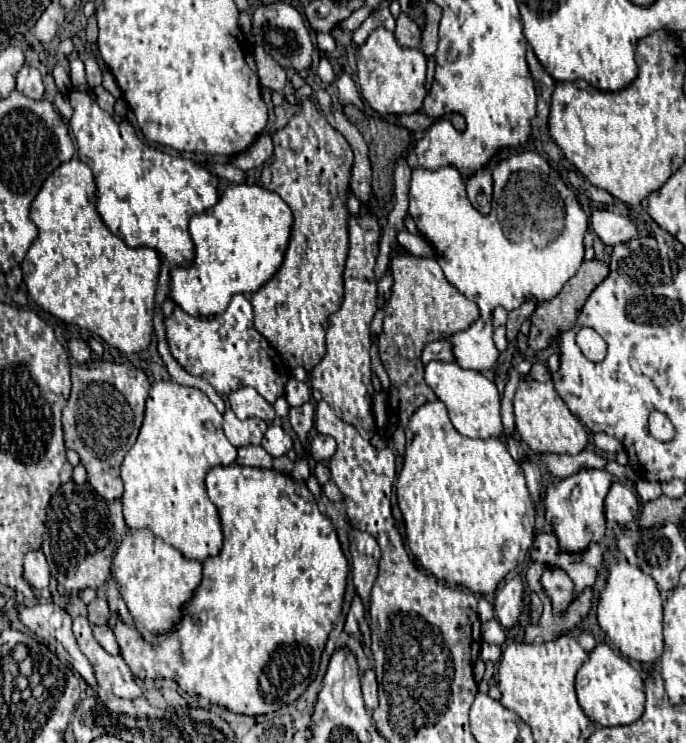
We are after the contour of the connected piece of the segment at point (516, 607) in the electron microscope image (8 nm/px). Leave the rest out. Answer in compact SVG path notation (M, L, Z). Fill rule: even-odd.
M519 577L511 579L509 583L503 585L501 591L497 591L497 597L495 597L495 615L497 615L497 621L503 625L503 627L511 627L517 617L521 615L521 607L523 607L523 581Z

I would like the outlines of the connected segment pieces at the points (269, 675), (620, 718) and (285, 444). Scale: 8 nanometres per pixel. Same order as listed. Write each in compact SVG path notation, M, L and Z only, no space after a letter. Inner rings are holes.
M227 465L227 467L213 467L207 473L207 493L209 499L215 503L219 517L221 517L221 525L223 525L223 537L225 543L221 547L221 553L217 557L209 557L203 561L203 581L199 585L199 589L195 591L193 599L187 601L185 609L183 609L183 619L179 625L175 625L173 631L159 635L155 639L143 639L139 635L139 631L135 631L133 627L117 621L115 623L115 637L117 643L121 647L121 655L127 661L127 665L131 667L131 671L141 677L141 679L155 679L155 677L165 677L165 679L175 679L179 683L179 687L189 693L189 695L205 695L205 699L209 699L215 705L227 707L233 713L243 713L243 715L267 715L273 713L277 709L281 709L283 705L293 703L295 699L301 697L301 693L309 687L309 683L315 679L317 671L319 671L319 661L321 661L321 653L325 649L327 637L333 629L335 619L341 613L341 605L343 605L343 595L345 595L345 587L347 587L347 573L349 573L349 563L347 557L341 549L339 537L333 529L333 523L319 511L315 497L311 495L311 491L307 489L305 481L295 481L293 477L275 471L275 469L261 469L261 467L243 467L243 465Z
M599 643L583 667L577 671L577 699L585 715L605 727L613 725L629 725L643 715L645 707L645 693L643 693L643 679L641 675L619 657L607 643Z
M269 425L269 429L267 429L265 435L263 435L261 447L263 447L271 457L281 457L281 455L285 455L285 453L293 447L293 441L291 441L291 437L289 437L281 427Z

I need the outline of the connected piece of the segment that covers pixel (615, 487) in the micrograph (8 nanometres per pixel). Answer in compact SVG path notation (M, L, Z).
M615 481L605 499L605 515L607 521L615 521L619 525L633 523L639 513L639 499L637 495L625 487L623 483Z

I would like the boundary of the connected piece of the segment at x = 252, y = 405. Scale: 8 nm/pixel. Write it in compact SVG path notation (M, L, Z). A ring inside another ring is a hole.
M243 387L237 391L231 391L229 395L229 405L233 409L233 413L239 419L247 419L247 417L259 417L267 423L271 423L275 419L275 409L271 403L267 403L255 389L251 387Z

